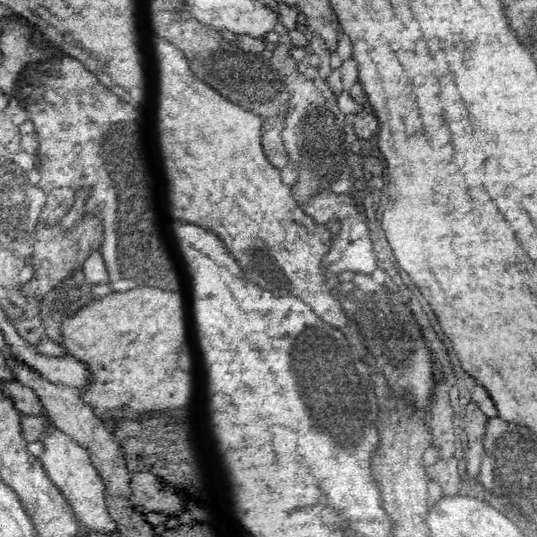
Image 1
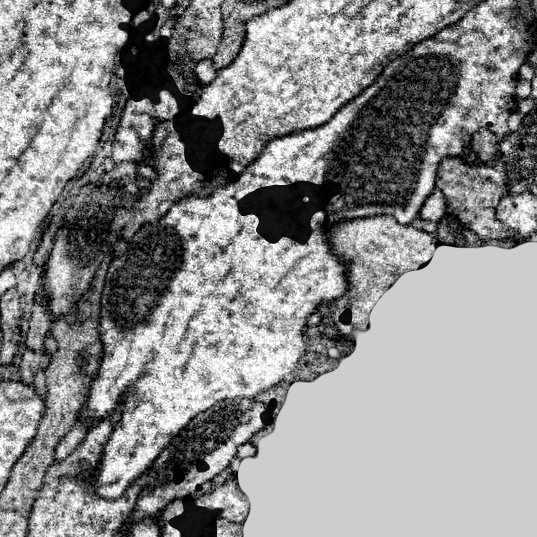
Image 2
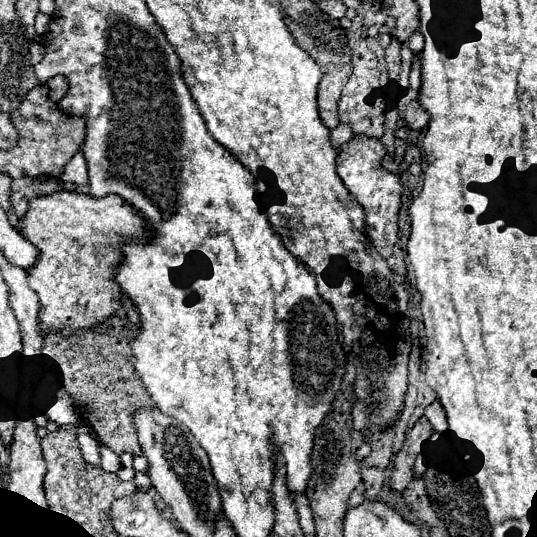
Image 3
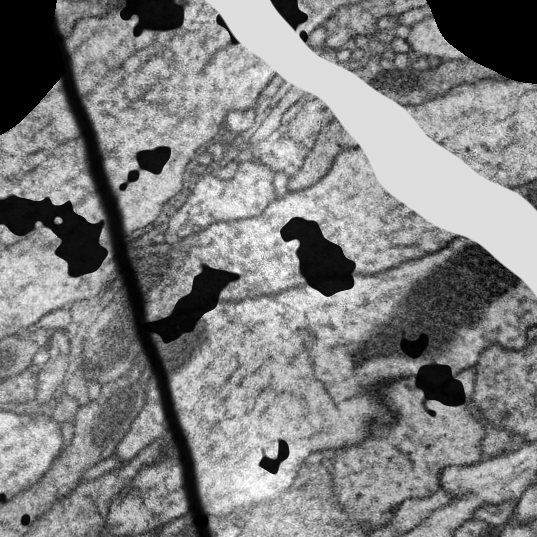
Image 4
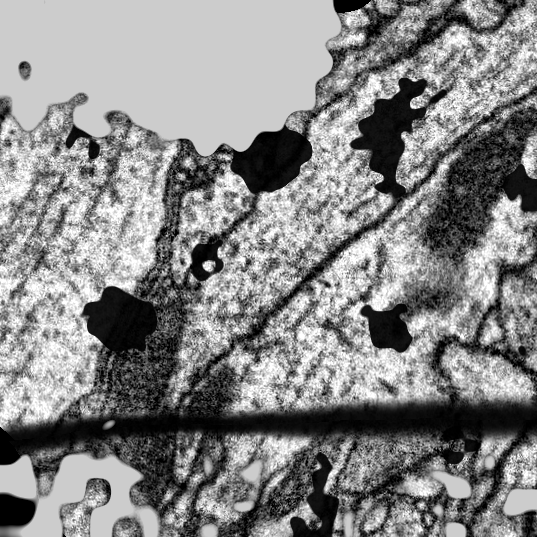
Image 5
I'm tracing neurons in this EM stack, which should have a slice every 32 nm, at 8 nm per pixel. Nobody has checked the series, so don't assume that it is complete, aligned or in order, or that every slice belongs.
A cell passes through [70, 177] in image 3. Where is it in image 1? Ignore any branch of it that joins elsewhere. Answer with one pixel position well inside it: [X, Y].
[94, 272]

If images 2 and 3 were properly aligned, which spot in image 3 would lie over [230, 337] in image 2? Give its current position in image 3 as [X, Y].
[207, 369]

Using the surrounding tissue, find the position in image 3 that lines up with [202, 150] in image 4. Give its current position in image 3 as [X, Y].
[422, 163]

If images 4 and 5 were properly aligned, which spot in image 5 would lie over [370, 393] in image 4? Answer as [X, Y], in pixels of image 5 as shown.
[418, 368]

